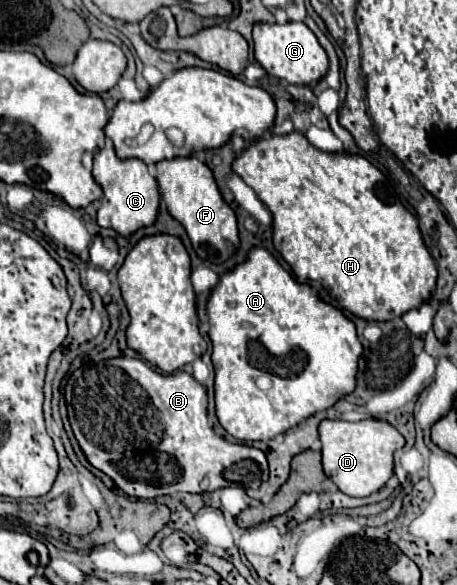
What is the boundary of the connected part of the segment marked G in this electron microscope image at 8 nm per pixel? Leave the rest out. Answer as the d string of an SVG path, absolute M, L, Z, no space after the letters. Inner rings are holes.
M304 23L254 25L254 57L270 77L284 79L290 85L310 85L328 73L328 55L314 33Z

